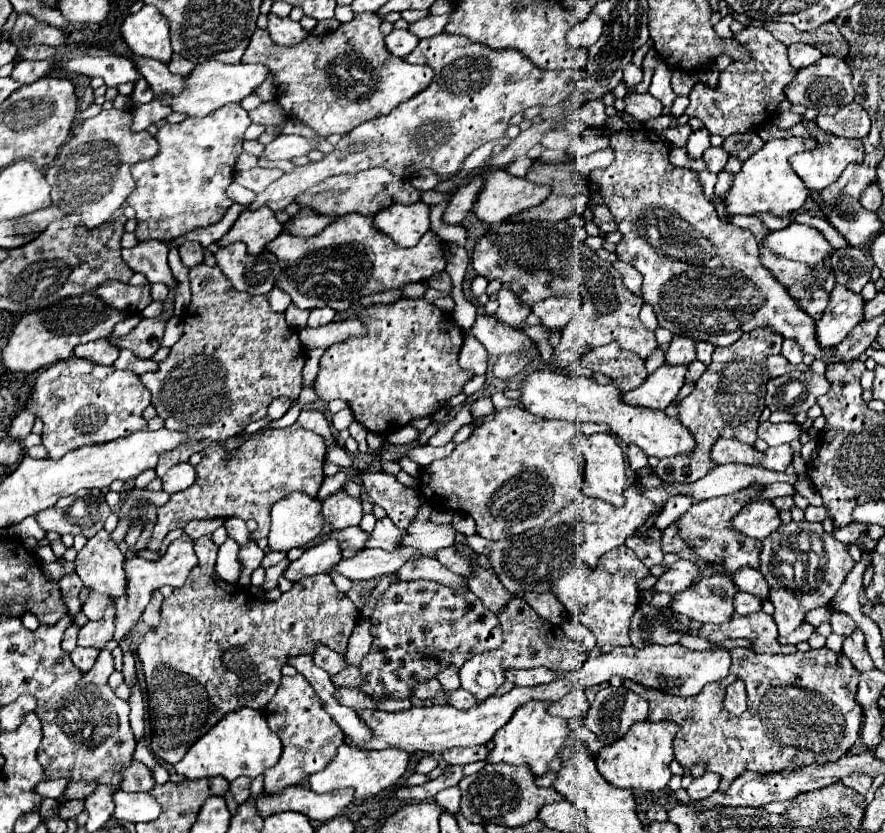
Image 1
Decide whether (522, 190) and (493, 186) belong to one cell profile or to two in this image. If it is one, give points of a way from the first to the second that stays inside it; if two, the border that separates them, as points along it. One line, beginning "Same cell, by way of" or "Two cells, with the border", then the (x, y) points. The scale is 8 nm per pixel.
Same cell, by way of (508, 186)

